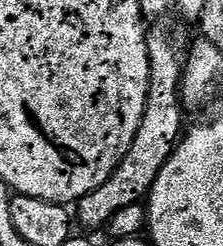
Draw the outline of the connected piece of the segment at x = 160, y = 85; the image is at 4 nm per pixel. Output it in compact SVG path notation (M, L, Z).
M152 27L147 33L147 49L149 50L149 94L147 95L147 109L141 118L141 126L137 130L137 138L133 138L133 146L129 146L129 154L125 154L125 158L117 166L117 170L113 170L113 174L101 186L97 186L97 190L93 190L93 194L85 194L85 198L81 198L77 202L79 208L79 216L77 212L77 220L84 224L87 228L103 228L106 229L111 223L111 219L121 210L125 210L125 206L133 206L134 204L143 204L147 199L147 195L151 193L153 182L157 182L157 174L161 174L161 166L165 166L165 162L175 153L175 145L179 143L185 132L185 123L183 124L183 112L185 113L185 105L183 102L183 66L184 57L179 56L179 48L175 45L175 40L163 28Z

